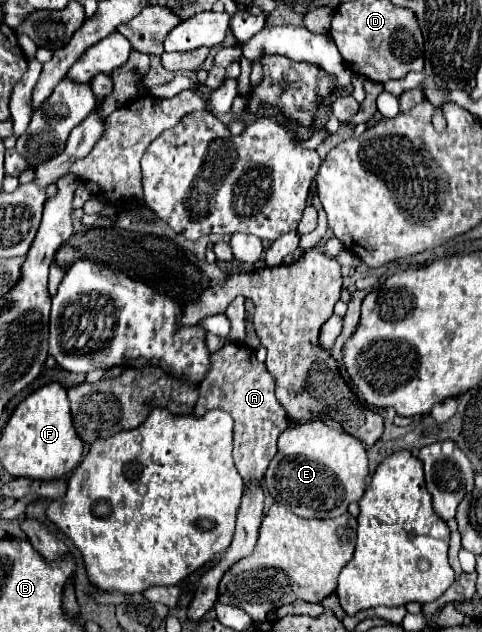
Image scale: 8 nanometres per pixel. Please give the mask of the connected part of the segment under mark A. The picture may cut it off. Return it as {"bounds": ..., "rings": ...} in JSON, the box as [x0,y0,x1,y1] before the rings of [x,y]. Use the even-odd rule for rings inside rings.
{"bounds":[195,342,287,482],"rings":[[[225,342],[223,348],[211,354],[211,364],[205,378],[199,384],[199,400],[195,404],[195,416],[203,416],[207,410],[221,408],[231,414],[233,426],[233,458],[237,472],[245,482],[263,480],[267,464],[277,452],[277,438],[287,428],[287,412],[275,398],[275,380],[267,372],[265,364],[257,362],[255,352],[237,342]]]}

